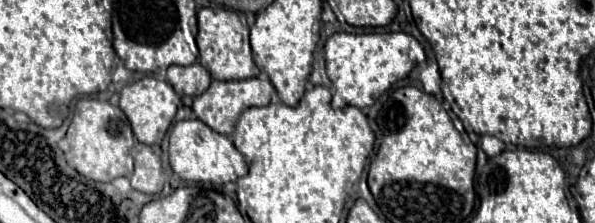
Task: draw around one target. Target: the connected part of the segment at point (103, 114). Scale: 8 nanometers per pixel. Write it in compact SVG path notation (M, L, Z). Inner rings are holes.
M79 99L65 139L69 143L65 159L73 169L83 173L83 177L93 181L113 181L115 177L129 177L133 173L131 147L135 143L135 137L125 113L117 105L97 99Z

